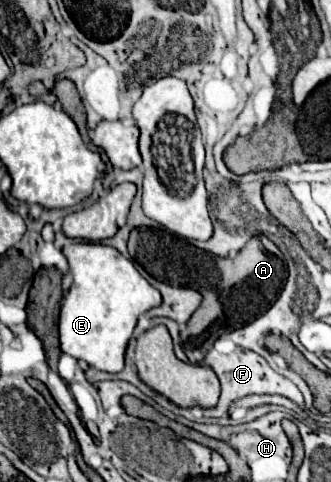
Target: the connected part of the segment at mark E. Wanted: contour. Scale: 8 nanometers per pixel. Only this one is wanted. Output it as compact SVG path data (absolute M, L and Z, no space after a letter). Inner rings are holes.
M76 243L64 247L70 263L72 287L62 301L59 315L60 348L74 359L86 361L100 371L118 373L124 369L124 351L136 327L138 315L162 303L160 291L154 289L114 247L102 243Z

